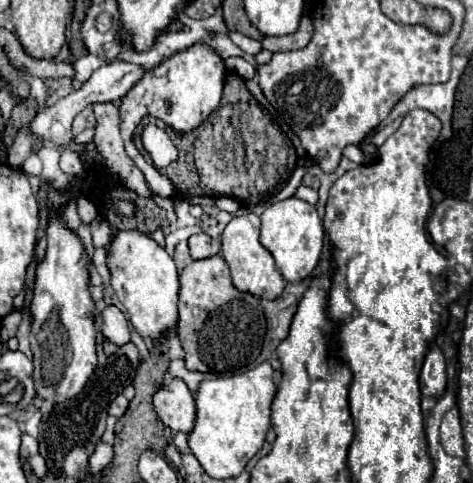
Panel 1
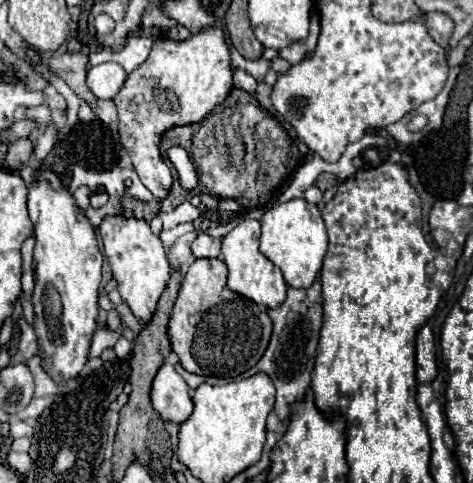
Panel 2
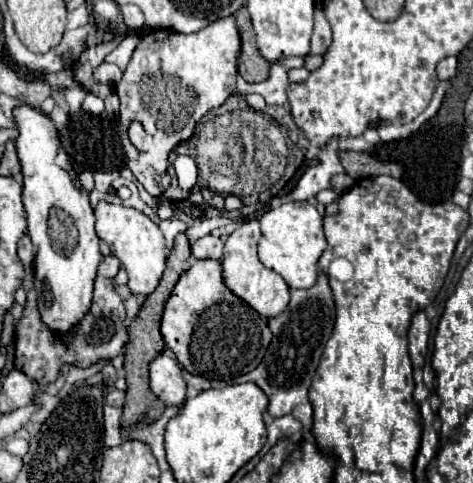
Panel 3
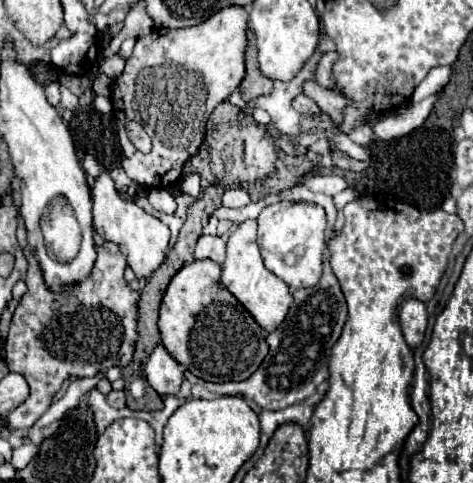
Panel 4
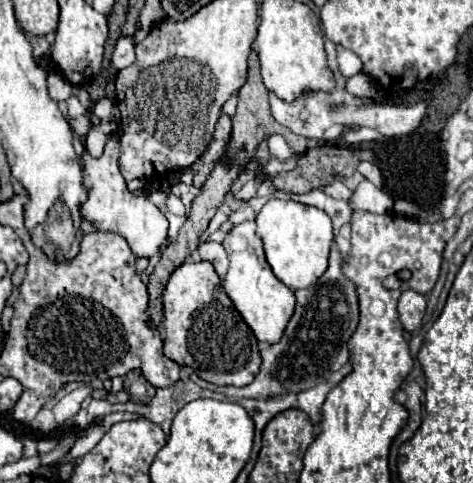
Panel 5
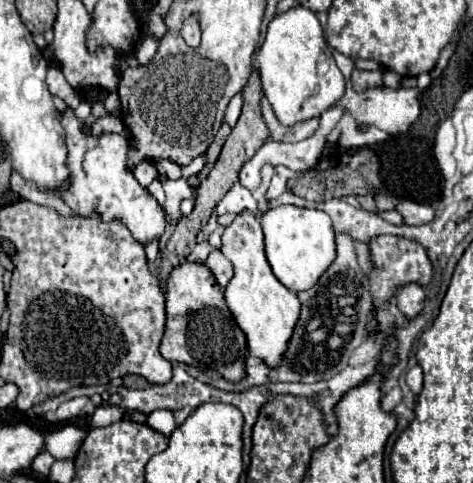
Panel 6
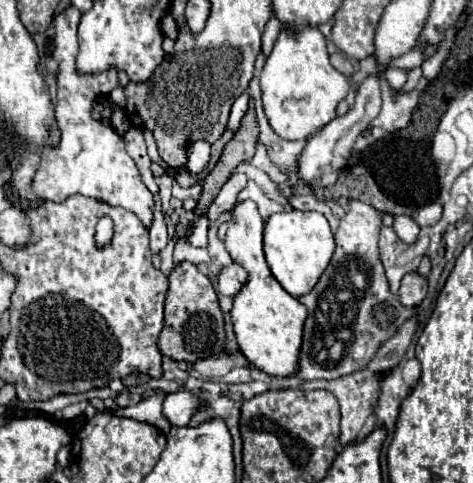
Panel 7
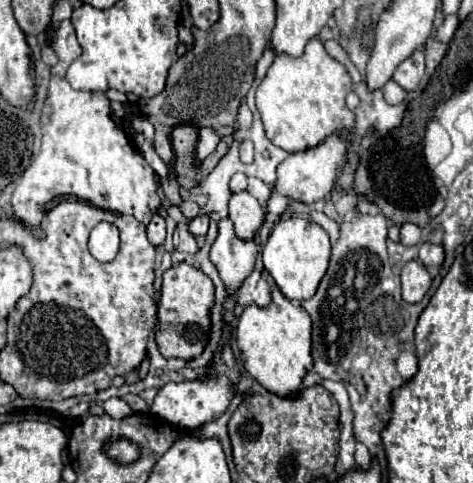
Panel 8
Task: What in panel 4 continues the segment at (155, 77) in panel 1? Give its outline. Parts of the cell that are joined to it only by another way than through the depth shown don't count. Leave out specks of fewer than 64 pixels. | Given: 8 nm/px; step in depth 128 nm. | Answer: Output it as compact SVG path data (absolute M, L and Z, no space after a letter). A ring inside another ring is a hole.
M242 6L224 8L218 14L210 16L206 22L184 28L184 30L166 30L166 28L154 28L148 36L138 38L132 56L126 60L126 68L122 76L114 82L112 102L114 102L114 114L118 118L118 138L120 146L124 150L122 168L126 174L136 180L142 186L170 186L178 182L182 164L198 152L206 122L210 112L240 86L244 78L244 50L246 50L246 26L248 26L248 14ZM135 121L142 124L143 130L151 138L152 148L150 154L142 154L132 146L128 140L124 126L128 122Z

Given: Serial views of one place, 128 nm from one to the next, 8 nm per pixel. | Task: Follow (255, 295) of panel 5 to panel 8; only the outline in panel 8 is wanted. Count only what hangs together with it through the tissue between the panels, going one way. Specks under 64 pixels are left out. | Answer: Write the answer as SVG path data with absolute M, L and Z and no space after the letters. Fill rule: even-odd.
M244 190L230 196L230 220L234 224L236 236L240 240L252 242L264 222L264 212L258 200ZM276 286L272 288L272 302L264 308L252 304L238 316L238 348L244 368L268 392L278 396L294 396L304 374L312 368L312 322L302 306L294 306Z

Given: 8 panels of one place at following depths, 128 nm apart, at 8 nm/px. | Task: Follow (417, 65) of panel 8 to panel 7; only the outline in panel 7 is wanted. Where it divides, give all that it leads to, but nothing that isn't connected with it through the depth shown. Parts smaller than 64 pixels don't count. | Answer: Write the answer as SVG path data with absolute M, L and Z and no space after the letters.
M388 68L386 70L386 80L388 84L394 88L394 90L400 90L404 84L406 84L406 70L400 70L400 68Z

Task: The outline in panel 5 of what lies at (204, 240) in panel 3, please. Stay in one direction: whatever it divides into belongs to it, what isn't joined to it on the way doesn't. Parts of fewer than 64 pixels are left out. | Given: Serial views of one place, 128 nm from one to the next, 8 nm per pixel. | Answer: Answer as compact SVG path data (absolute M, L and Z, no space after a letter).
M206 240L206 242L202 242L202 244L198 246L198 252L200 252L200 258L202 258L202 260L208 260L208 262L214 264L214 268L216 268L216 272L218 272L220 278L226 276L228 256L226 256L226 252L224 252L224 248L222 248L220 242L210 242L210 240Z

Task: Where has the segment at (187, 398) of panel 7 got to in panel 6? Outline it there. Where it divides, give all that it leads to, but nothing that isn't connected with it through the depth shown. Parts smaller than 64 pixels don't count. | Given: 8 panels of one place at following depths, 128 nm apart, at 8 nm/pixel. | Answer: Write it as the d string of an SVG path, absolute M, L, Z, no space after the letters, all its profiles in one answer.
M156 410L148 416L148 426L166 434L166 436L170 436L172 430L174 430L174 416L168 410Z

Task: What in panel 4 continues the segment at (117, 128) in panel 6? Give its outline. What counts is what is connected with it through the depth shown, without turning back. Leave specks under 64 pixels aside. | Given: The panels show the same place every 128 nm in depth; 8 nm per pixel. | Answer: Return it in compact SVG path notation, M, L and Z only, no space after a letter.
M86 156L84 160L82 160L82 168L84 168L84 172L86 172L86 176L88 176L88 180L92 182L92 180L96 180L96 176L102 172L100 170L100 166L98 166L98 162L96 162L96 158L94 156Z

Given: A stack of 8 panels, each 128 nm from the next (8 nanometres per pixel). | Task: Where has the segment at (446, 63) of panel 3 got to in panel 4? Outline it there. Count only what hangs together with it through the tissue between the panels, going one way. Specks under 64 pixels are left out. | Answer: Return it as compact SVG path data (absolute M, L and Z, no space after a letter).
M436 66L436 68L432 68L426 74L426 78L420 82L420 86L416 88L416 92L412 96L412 102L420 102L420 100L424 100L430 94L440 92L448 84L448 80L450 80L450 66Z

